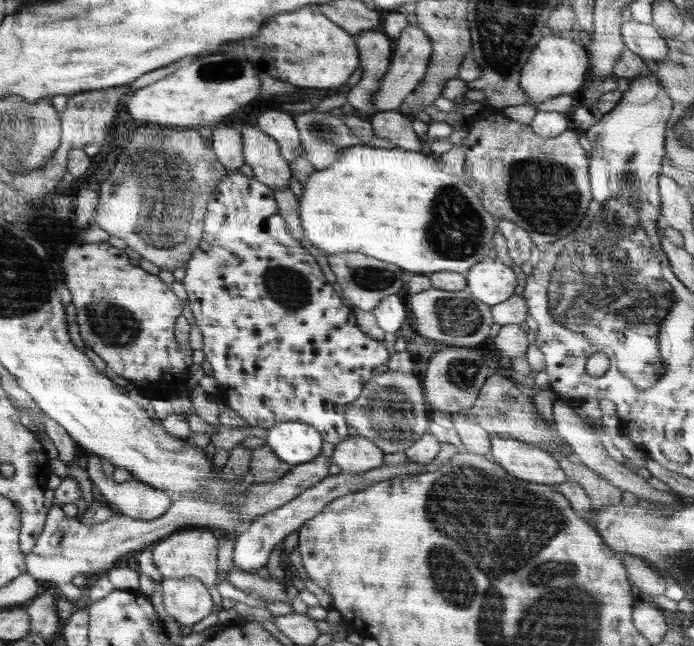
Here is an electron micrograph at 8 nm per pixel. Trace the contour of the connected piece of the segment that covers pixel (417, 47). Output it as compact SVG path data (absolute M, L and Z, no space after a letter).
M418 24L408 25L401 32L398 42L394 43L393 56L386 75L380 81L379 89L376 91L374 102L377 112L396 111L405 108L409 97L415 88L424 80L426 70L429 68L433 46L428 35Z

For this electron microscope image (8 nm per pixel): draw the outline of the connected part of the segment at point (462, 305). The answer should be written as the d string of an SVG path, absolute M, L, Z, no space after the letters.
M430 288L410 296L408 301L408 311L414 316L421 336L454 347L477 348L489 343L490 329L494 324L490 307L474 298L468 288L456 292Z

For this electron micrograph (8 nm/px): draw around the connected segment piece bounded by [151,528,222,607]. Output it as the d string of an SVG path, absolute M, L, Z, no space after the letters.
M197 528L178 530L167 537L156 541L152 545L151 550L153 563L163 576L163 582L166 579L181 579L186 578L187 576L196 577L198 580L201 580L206 586L206 589L208 589L208 593L210 593L210 596L212 597L212 603L216 607L222 605L222 597L218 592L215 583L217 579L218 538L216 538L213 533L210 533L209 531L200 532Z

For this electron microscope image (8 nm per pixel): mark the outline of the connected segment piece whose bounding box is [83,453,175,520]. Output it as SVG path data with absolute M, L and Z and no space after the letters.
M90 453L84 460L83 467L89 474L95 490L99 491L106 501L117 506L122 515L140 520L154 520L162 516L175 498L159 488L154 488L136 478L116 482L108 478L103 471L104 462L98 455Z

